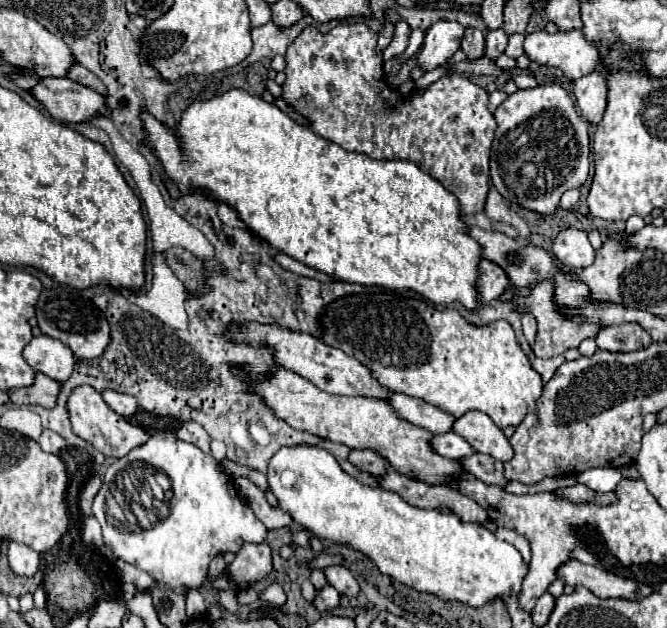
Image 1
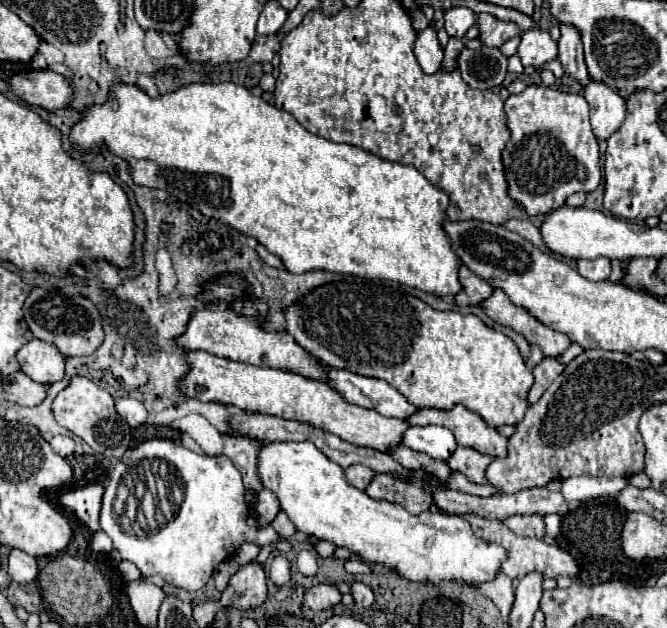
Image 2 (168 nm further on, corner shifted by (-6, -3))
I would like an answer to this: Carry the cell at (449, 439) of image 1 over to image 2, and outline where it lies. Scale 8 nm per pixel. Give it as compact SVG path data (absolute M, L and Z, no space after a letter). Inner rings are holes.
M409 426L403 432L401 444L415 452L425 452L435 460L447 460L447 456L457 448L451 430L439 426Z

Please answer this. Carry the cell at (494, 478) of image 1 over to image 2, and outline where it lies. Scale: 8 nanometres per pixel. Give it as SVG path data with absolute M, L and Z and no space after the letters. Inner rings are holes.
M457 446L453 456L447 460L447 464L453 468L453 470L459 470L463 472L471 482L475 484L485 484L485 468L489 466L491 462L491 456L487 454L481 454L473 448L463 448L463 446Z

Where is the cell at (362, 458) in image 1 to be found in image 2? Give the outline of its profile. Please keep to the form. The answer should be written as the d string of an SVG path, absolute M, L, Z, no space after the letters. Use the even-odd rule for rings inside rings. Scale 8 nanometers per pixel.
M355 464L351 468L345 470L345 478L351 486L355 486L357 490L365 490L371 482L371 478L375 476L375 472L371 468L363 468L361 464Z

